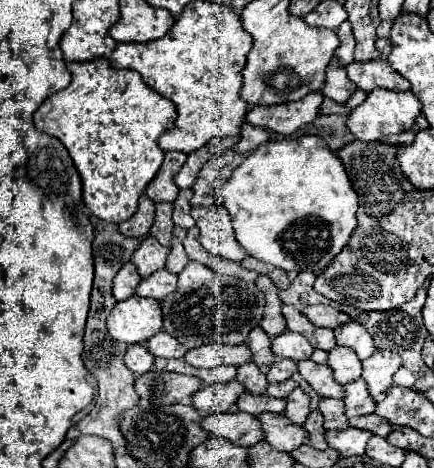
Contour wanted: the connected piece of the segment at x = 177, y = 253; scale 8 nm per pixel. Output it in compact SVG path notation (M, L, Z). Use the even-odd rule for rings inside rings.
M176 226L174 228L174 238L172 238L172 248L170 248L170 256L168 256L168 262L166 262L166 268L174 274L178 274L186 264L188 264L188 256L186 256L186 250L184 250L184 244L182 240L186 238L186 230Z

